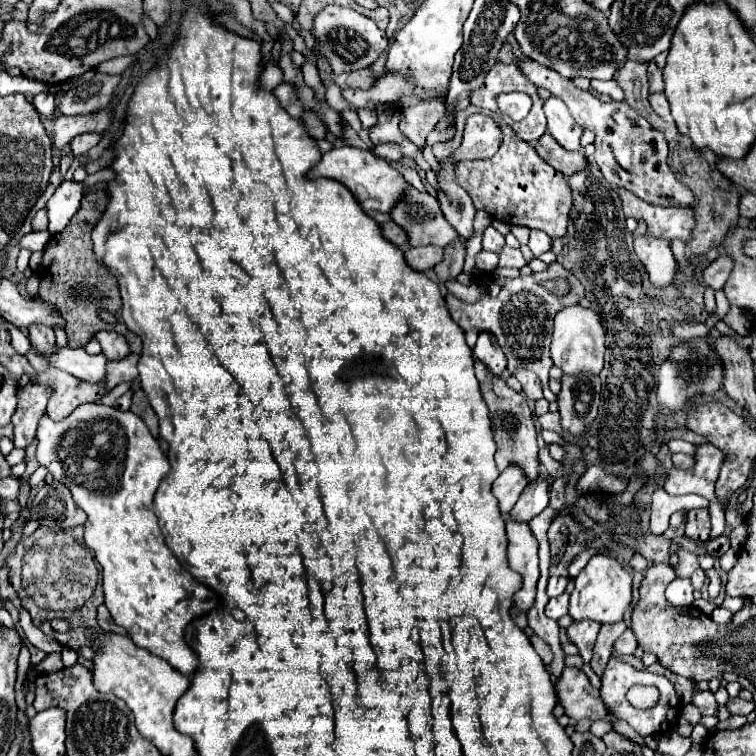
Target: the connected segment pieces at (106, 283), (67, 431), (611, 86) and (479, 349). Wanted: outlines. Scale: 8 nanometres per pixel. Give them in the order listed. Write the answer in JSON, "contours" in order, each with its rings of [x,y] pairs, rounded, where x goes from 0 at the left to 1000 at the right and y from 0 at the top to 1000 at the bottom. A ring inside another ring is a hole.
{"contours":[[[[135,249],[124,251],[124,254],[114,254],[114,259],[108,262],[108,272],[95,286],[93,296],[82,307],[71,310],[66,315],[66,320],[61,323],[56,349],[48,357],[48,362],[53,368],[50,389],[82,413],[82,418],[87,423],[90,455],[101,458],[101,460],[106,460],[106,458],[111,460],[111,455],[122,450],[122,444],[127,442],[124,429],[140,429],[132,421],[132,410],[143,410],[151,418],[159,410],[156,373],[138,352],[132,352],[127,347],[124,333],[122,333],[122,317],[119,317],[119,307],[127,299],[127,294],[132,291],[140,265],[143,265],[143,257]]],[[[127,532],[106,534],[101,545],[95,545],[79,558],[71,558],[58,550],[50,561],[48,608],[53,611],[53,616],[63,619],[71,635],[93,646],[98,664],[116,683],[116,688],[111,690],[111,717],[119,728],[124,728],[127,743],[135,749],[138,799],[146,807],[148,820],[156,828],[167,831],[169,841],[180,854],[188,854],[201,865],[217,870],[228,884],[233,884],[243,894],[254,894],[262,873],[243,847],[243,831],[257,817],[283,807],[288,802],[288,788],[286,783],[262,772],[259,765],[249,754],[243,754],[243,749],[217,720],[217,709],[201,677],[201,661],[212,635],[225,622],[225,614],[209,582],[198,574],[193,558],[172,542],[156,542],[151,537],[138,537]],[[93,561],[108,563],[101,563],[95,569]]],[[[783,106],[783,116],[791,124],[807,124],[810,132],[825,132],[820,114],[812,106]]],[[[638,439],[632,444],[632,452],[627,458],[627,471],[635,474],[656,497],[661,497],[669,487],[669,471],[661,463],[656,447],[651,447],[651,442],[646,439]]]]}

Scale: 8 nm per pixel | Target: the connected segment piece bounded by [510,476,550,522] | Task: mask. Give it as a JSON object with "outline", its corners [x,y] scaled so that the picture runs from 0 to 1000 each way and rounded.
{"outline":[[[714,630],[704,635],[693,651],[688,653],[688,661],[675,675],[675,683],[685,690],[701,690],[709,680],[714,680],[725,669],[725,635],[717,635]]]}

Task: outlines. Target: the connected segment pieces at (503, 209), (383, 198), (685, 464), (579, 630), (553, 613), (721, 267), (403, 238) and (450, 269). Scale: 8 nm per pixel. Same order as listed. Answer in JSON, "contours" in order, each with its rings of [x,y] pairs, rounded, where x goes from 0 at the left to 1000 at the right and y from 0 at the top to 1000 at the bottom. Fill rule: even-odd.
{"contours":[[[[661,164],[664,190],[648,212],[624,212],[606,217],[606,243],[622,257],[632,278],[643,278],[651,288],[672,296],[720,304],[728,315],[743,315],[757,272],[754,246],[749,233],[722,217],[672,164]]],[[[447,193],[426,204],[426,212],[418,217],[415,225],[410,225],[407,235],[421,233],[452,241],[466,251],[466,257],[471,259],[471,265],[481,278],[500,278],[500,280],[516,280],[534,262],[540,246],[545,246],[519,217],[500,209],[489,198],[476,198],[466,193]]],[[[889,601],[889,611],[899,622],[915,622],[921,614],[918,603],[910,603],[910,601]]],[[[767,820],[767,823],[757,823],[757,828],[749,833],[751,847],[765,854],[772,876],[780,876],[780,870],[783,870],[783,854],[788,849],[794,828],[796,825],[786,823],[786,820]]],[[[746,783],[746,786],[735,788],[735,791],[728,791],[728,796],[722,802],[722,812],[725,812],[725,817],[738,820],[746,812],[751,812],[751,802],[754,802],[754,788]]],[[[963,336],[950,339],[950,341],[931,357],[931,362],[929,362],[929,376],[942,378],[944,384],[958,381],[958,373],[963,370],[968,354],[971,354],[971,344],[968,344]]],[[[511,294],[511,296],[505,296],[505,310],[511,310],[511,315],[513,315],[516,320],[521,320],[526,328],[532,328],[534,333],[542,328],[540,310],[537,310],[534,302],[529,302],[524,294]]],[[[603,317],[598,323],[590,325],[590,336],[587,336],[587,347],[582,347],[574,360],[579,362],[582,373],[593,373],[593,370],[603,370],[603,365],[611,360],[614,352],[614,341],[616,341],[616,317]]]]}

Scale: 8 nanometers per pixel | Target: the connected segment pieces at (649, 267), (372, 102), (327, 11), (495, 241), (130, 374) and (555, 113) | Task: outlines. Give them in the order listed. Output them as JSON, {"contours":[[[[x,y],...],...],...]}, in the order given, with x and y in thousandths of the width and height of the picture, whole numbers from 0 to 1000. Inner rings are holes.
{"contours":[[[[847,312],[847,315],[839,315],[839,331],[844,344],[852,349],[862,378],[881,381],[892,376],[897,347],[884,320],[873,320],[873,315]]],[[[511,98],[505,101],[489,119],[455,119],[455,130],[471,140],[471,143],[497,143],[503,138],[511,135],[521,135],[524,130],[529,130],[529,124],[556,124],[556,119],[548,119],[545,114],[540,114],[537,103],[526,101],[526,98]]],[[[452,8],[429,11],[418,21],[415,45],[421,50],[421,66],[423,66],[423,71],[429,71],[437,79],[442,98],[487,90],[513,63],[511,45],[495,32],[492,24],[476,19],[476,16],[466,13],[466,11],[452,11]]],[[[646,299],[643,307],[640,307],[640,312],[638,312],[638,331],[661,336],[664,328],[667,328],[667,312],[653,299]]],[[[172,468],[172,474],[167,476],[156,476],[156,479],[143,479],[140,484],[140,503],[135,503],[132,508],[140,513],[140,516],[148,516],[151,511],[161,508],[161,505],[172,505],[183,497],[183,468]]],[[[728,127],[720,132],[720,148],[725,156],[725,177],[730,177],[730,183],[749,198],[765,198],[770,172],[762,161],[757,161],[746,135],[738,127]]]]}

